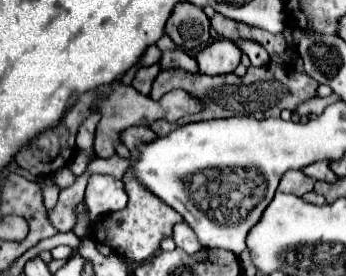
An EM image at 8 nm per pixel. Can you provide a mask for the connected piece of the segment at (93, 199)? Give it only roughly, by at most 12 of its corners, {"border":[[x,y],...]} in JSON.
{"border":[[91,174],[85,206],[91,222],[127,206],[123,182]]}

